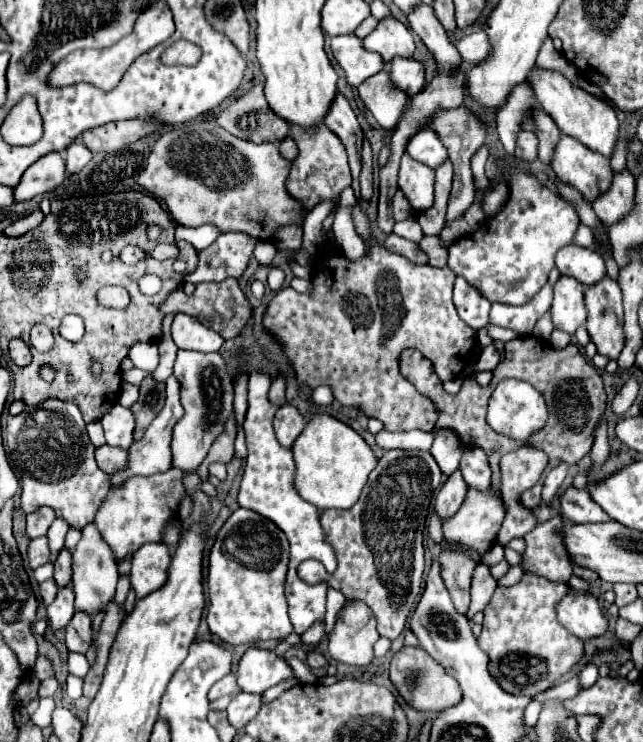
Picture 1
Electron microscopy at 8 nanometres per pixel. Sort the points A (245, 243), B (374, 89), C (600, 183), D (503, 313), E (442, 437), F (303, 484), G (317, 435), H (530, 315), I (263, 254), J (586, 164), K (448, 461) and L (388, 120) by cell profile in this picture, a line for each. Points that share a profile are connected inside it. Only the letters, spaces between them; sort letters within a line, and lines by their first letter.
A
B L
C J
D H
E K
F G
I

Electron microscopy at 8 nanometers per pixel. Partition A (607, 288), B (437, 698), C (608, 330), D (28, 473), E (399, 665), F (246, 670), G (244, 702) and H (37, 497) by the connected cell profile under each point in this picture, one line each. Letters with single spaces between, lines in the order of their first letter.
A C
B E
D H
F
G

